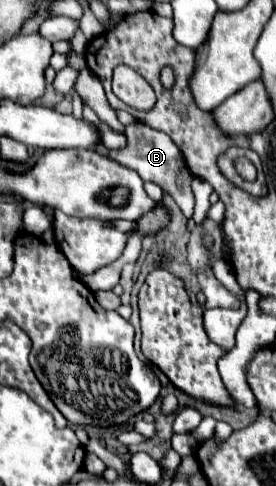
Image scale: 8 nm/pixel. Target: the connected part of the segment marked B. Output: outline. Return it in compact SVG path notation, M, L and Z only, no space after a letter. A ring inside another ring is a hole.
M144 123L128 125L128 143L126 143L126 147L116 149L116 151L108 151L108 149L104 149L104 147L100 149L100 145L96 145L94 151L100 153L100 155L106 155L106 157L112 157L114 161L118 161L124 167L136 169L144 181L154 181L156 185L160 185L176 201L176 205L182 209L182 213L188 219L192 217L192 213L194 213L194 193L192 193L190 183L192 183L194 175L188 171L180 149L174 145L174 141L168 135L148 127Z

